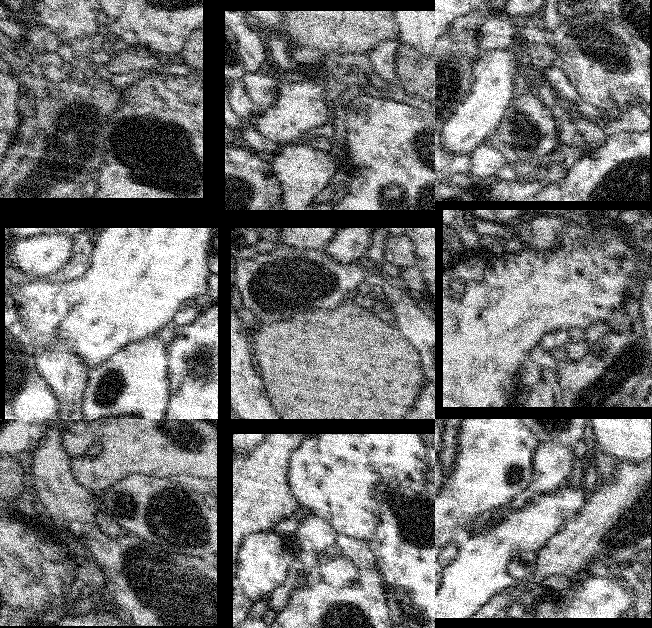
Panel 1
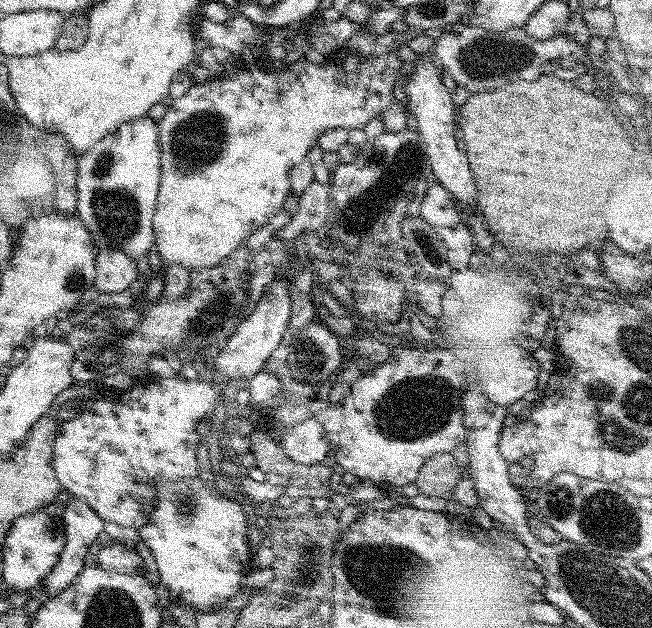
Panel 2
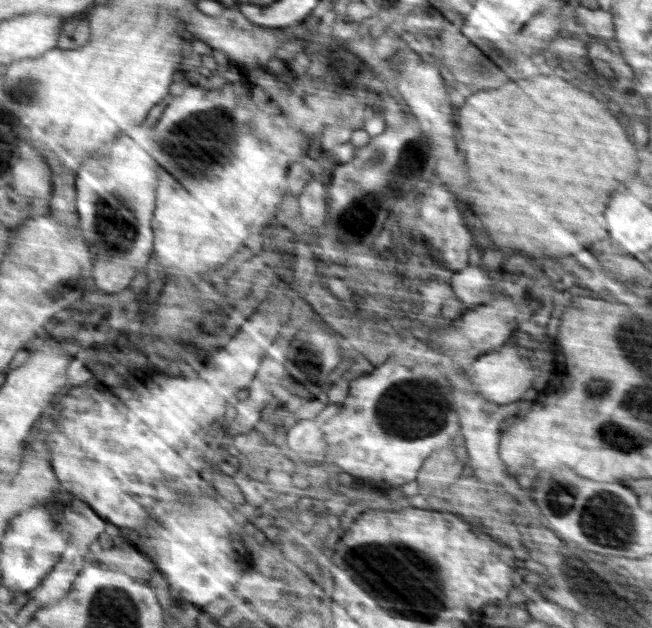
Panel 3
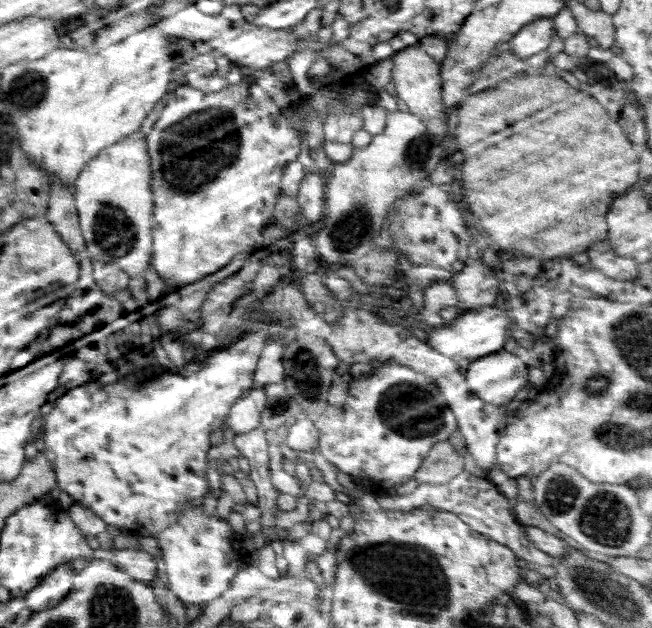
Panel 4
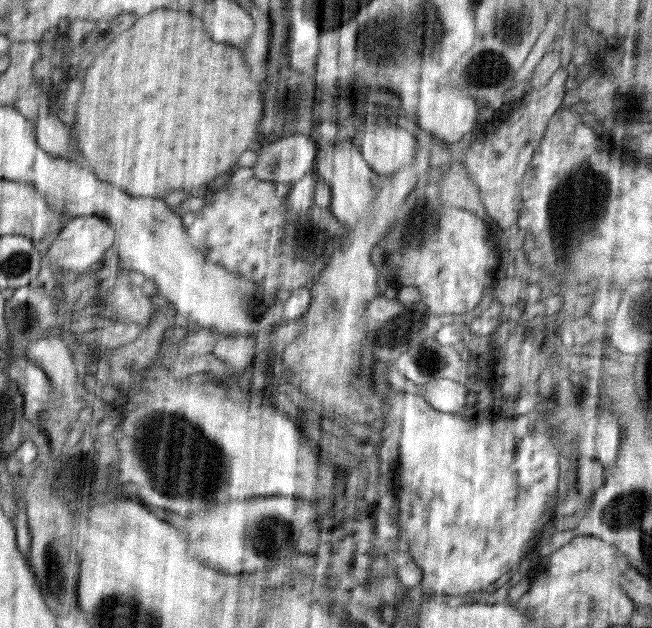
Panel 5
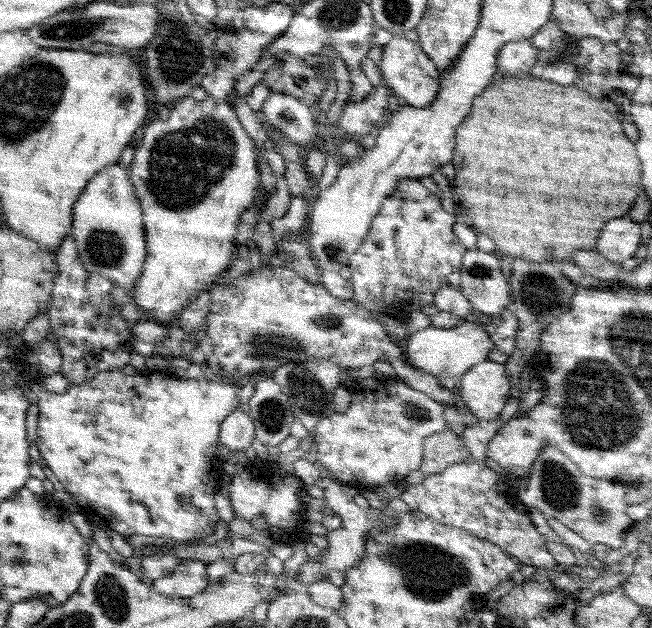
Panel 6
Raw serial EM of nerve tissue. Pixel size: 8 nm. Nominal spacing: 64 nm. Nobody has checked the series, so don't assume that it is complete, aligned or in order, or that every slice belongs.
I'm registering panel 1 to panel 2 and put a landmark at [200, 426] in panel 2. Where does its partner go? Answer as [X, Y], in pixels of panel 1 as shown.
[432, 440]

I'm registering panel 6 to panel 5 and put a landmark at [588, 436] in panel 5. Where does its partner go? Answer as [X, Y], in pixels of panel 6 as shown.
[188, 568]

